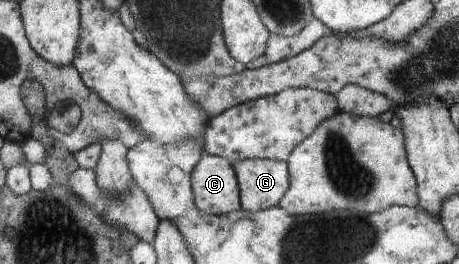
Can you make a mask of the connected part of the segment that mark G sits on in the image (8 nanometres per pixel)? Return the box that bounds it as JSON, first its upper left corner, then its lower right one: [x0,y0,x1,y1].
[232,158,291,213]

